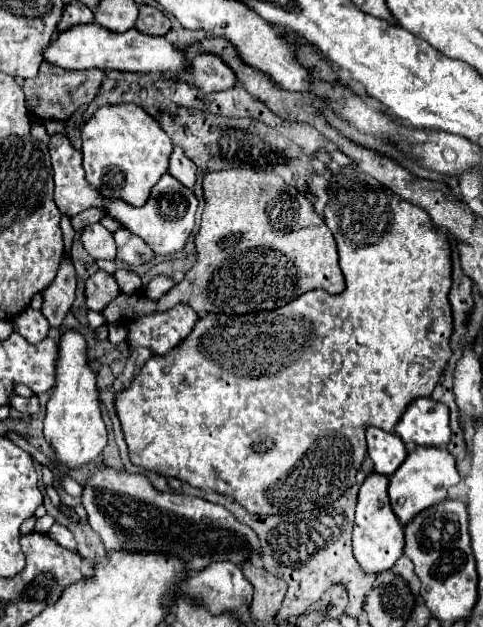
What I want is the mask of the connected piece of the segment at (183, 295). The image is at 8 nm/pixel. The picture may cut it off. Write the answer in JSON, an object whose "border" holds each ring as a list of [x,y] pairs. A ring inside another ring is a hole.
{"border":[[[224,169],[214,171],[204,177],[204,213],[202,223],[196,233],[196,253],[198,261],[196,265],[184,275],[184,279],[174,285],[160,301],[150,301],[140,293],[120,293],[102,313],[108,319],[108,323],[116,323],[118,319],[128,317],[142,317],[160,311],[172,309],[178,303],[190,305],[196,313],[252,313],[262,309],[276,309],[298,295],[312,291],[312,289],[324,289],[328,293],[342,293],[346,283],[344,275],[338,265],[338,251],[336,241],[326,227],[324,219],[320,219],[312,207],[312,203],[294,187],[284,183],[274,173],[264,171],[252,171],[252,169]]]}

